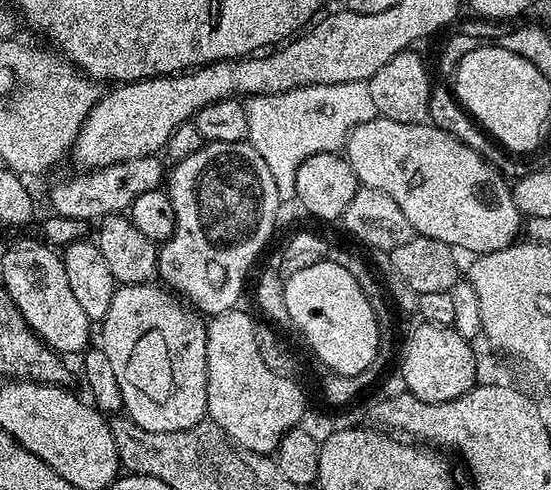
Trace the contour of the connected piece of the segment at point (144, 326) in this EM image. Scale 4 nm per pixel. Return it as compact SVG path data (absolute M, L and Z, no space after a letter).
M154 282L129 283L116 290L113 305L109 305L109 313L101 320L101 346L113 365L117 385L121 385L126 418L146 431L173 433L189 429L208 418L207 323L166 286L155 286Z

